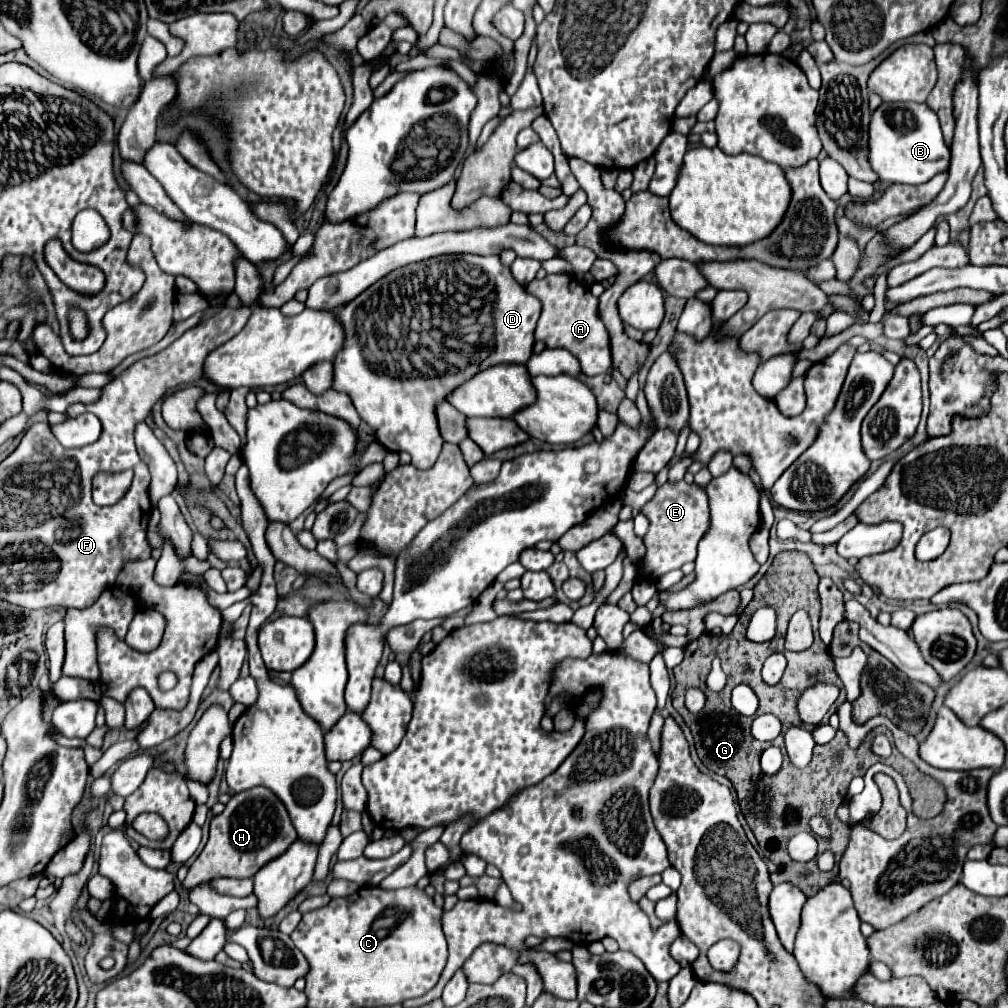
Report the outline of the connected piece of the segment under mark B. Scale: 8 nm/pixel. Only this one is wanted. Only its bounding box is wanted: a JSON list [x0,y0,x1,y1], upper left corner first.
[868,103,950,185]

